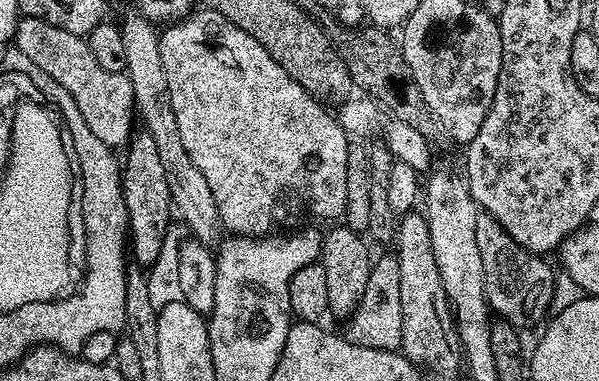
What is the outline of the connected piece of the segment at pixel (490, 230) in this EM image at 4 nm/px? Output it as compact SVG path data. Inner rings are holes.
M481 213L475 225L476 241L479 245L485 274L485 295L494 312L502 320L518 329L533 327L550 314L553 305L555 271L545 264L542 256L533 254L519 246L491 216ZM542 318L542 319L541 319ZM541 319L541 320L540 320Z

